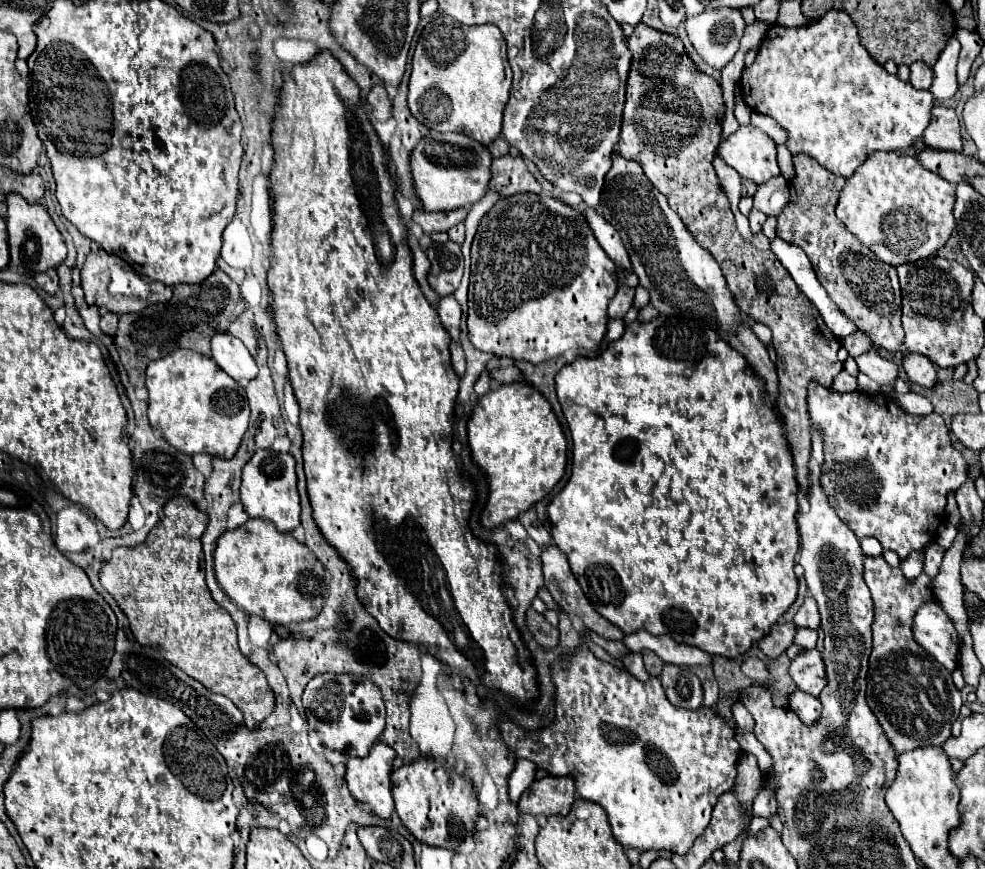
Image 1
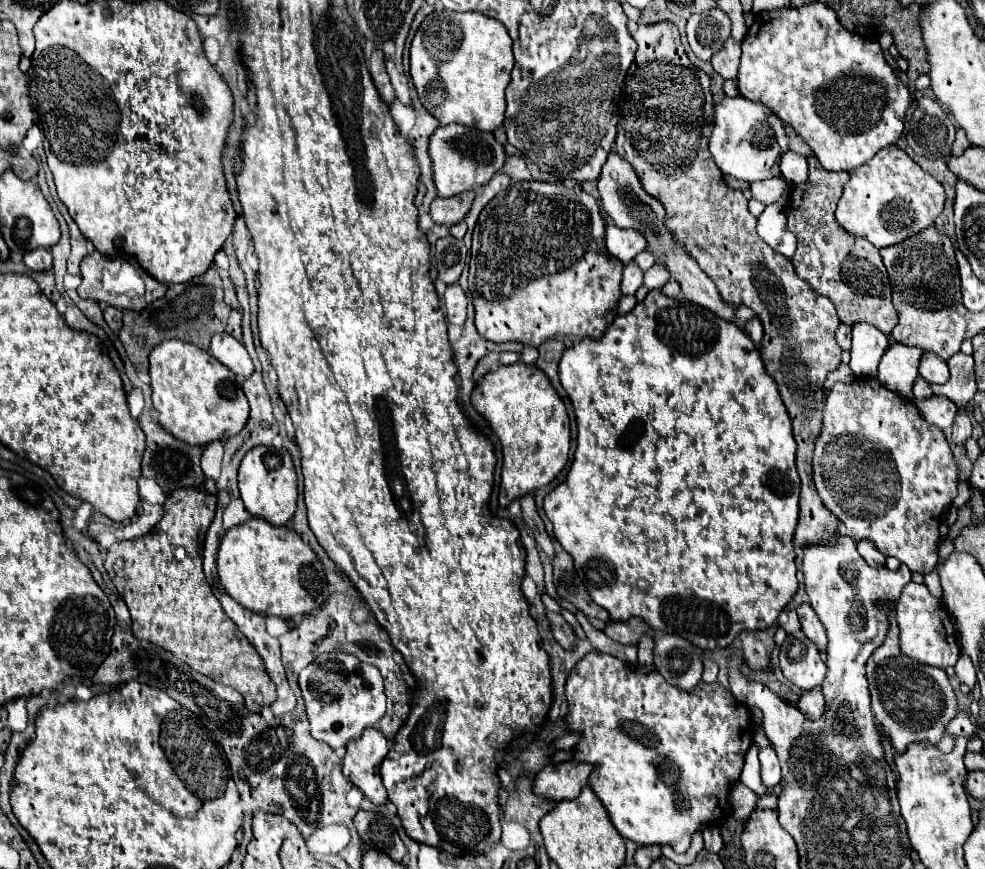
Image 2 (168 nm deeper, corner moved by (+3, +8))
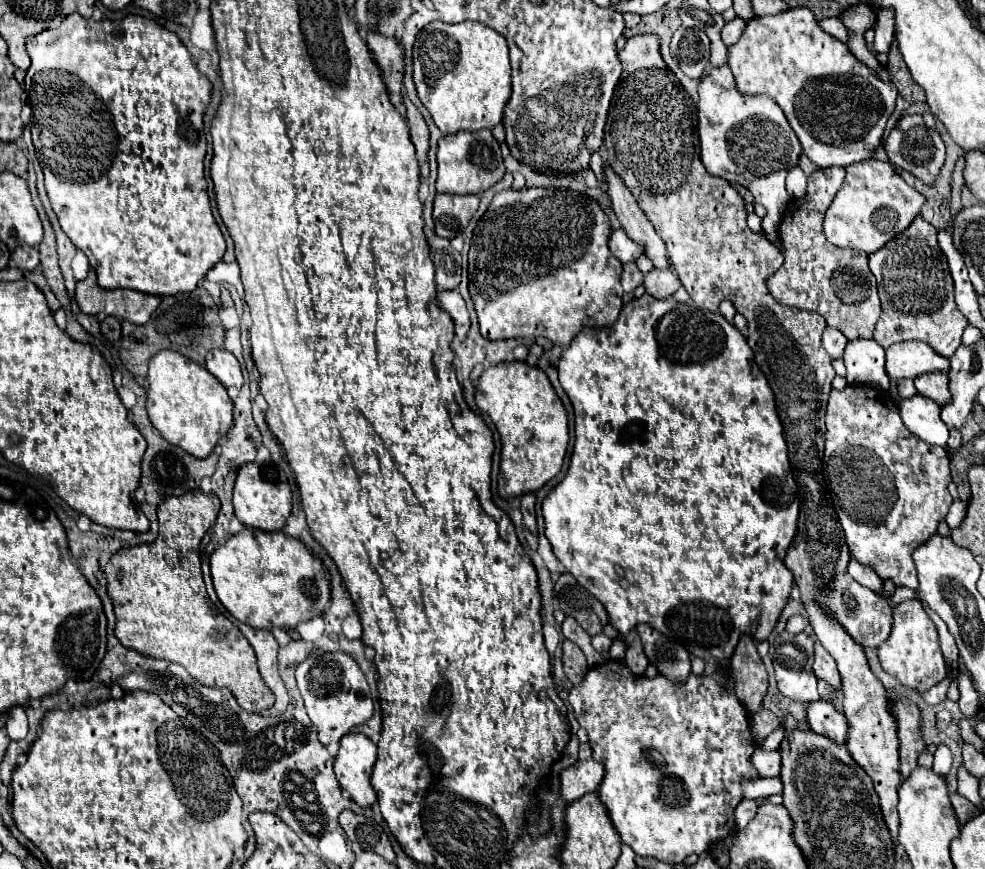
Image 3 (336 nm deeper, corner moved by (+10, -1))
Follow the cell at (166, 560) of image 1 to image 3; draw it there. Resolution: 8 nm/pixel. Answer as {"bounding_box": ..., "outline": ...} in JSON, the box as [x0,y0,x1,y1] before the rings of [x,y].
{"bounding_box":[106,488,274,714],"outline":[[[200,488],[190,490],[188,494],[178,498],[166,498],[158,506],[160,534],[156,542],[122,548],[108,560],[106,578],[110,586],[110,598],[116,606],[116,636],[126,648],[182,664],[204,686],[228,688],[246,712],[260,714],[274,704],[274,694],[272,690],[268,690],[258,672],[256,656],[250,642],[242,636],[232,620],[212,610],[212,602],[208,600],[202,580],[200,542],[206,530],[216,522],[218,510],[220,500],[214,494],[200,492]]]}

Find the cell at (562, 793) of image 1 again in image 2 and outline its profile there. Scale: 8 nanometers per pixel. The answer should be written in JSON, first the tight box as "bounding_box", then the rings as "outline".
{"bounding_box":[533,763,591,801],"outline":[[[559,763],[559,765],[545,765],[533,781],[533,793],[537,797],[543,797],[547,801],[563,801],[563,799],[575,799],[583,785],[587,783],[587,777],[591,773],[591,765],[587,763]]]}

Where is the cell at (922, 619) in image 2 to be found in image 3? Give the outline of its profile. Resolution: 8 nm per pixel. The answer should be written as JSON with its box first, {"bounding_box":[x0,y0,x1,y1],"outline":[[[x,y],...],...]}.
{"bounding_box":[878,600,946,692],"outline":[[[918,600],[902,602],[894,610],[892,634],[888,636],[886,642],[878,646],[878,662],[884,668],[884,672],[894,676],[900,684],[914,688],[918,692],[926,692],[946,678],[946,664],[942,658],[936,626]]]}

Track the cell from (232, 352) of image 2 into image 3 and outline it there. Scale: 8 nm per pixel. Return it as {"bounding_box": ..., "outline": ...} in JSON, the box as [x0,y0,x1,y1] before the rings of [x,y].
{"bounding_box":[206,348,242,388],"outline":[[[224,348],[220,350],[210,350],[206,354],[206,368],[208,372],[212,372],[226,388],[242,386],[242,370],[240,370],[240,362],[236,360],[236,356]]]}

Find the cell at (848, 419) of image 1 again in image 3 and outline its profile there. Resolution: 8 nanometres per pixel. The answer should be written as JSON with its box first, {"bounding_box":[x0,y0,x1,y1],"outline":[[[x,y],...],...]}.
{"bounding_box":[824,386,952,590],"outline":[[[846,386],[842,392],[832,390],[826,412],[826,450],[824,450],[824,478],[832,492],[832,502],[852,558],[870,566],[882,580],[892,580],[894,586],[916,590],[918,578],[912,552],[936,534],[938,522],[946,518],[952,496],[948,492],[950,458],[946,448],[932,446],[906,430],[898,406],[886,390],[872,390],[870,386]]]}

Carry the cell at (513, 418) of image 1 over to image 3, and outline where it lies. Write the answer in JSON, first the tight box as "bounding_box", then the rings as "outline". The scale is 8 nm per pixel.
{"bounding_box":[476,360,568,498],"outline":[[[520,360],[490,366],[480,376],[476,404],[492,418],[500,432],[502,462],[498,494],[502,498],[536,492],[560,472],[568,448],[568,416],[542,368]]]}

